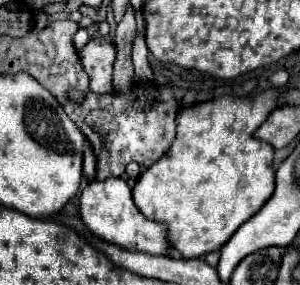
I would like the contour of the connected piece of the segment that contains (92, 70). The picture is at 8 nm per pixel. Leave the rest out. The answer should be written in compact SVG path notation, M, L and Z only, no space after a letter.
M90 39L80 51L80 61L90 77L90 91L108 93L112 91L112 63L116 51L108 39Z

